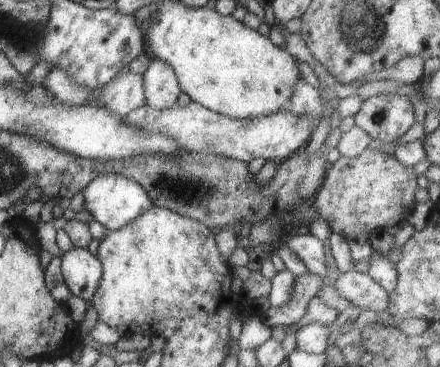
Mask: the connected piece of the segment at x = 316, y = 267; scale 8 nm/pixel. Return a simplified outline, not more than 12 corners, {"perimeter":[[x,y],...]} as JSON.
{"perimeter":[[294,235],[285,245],[311,274],[327,279],[320,239]]}

